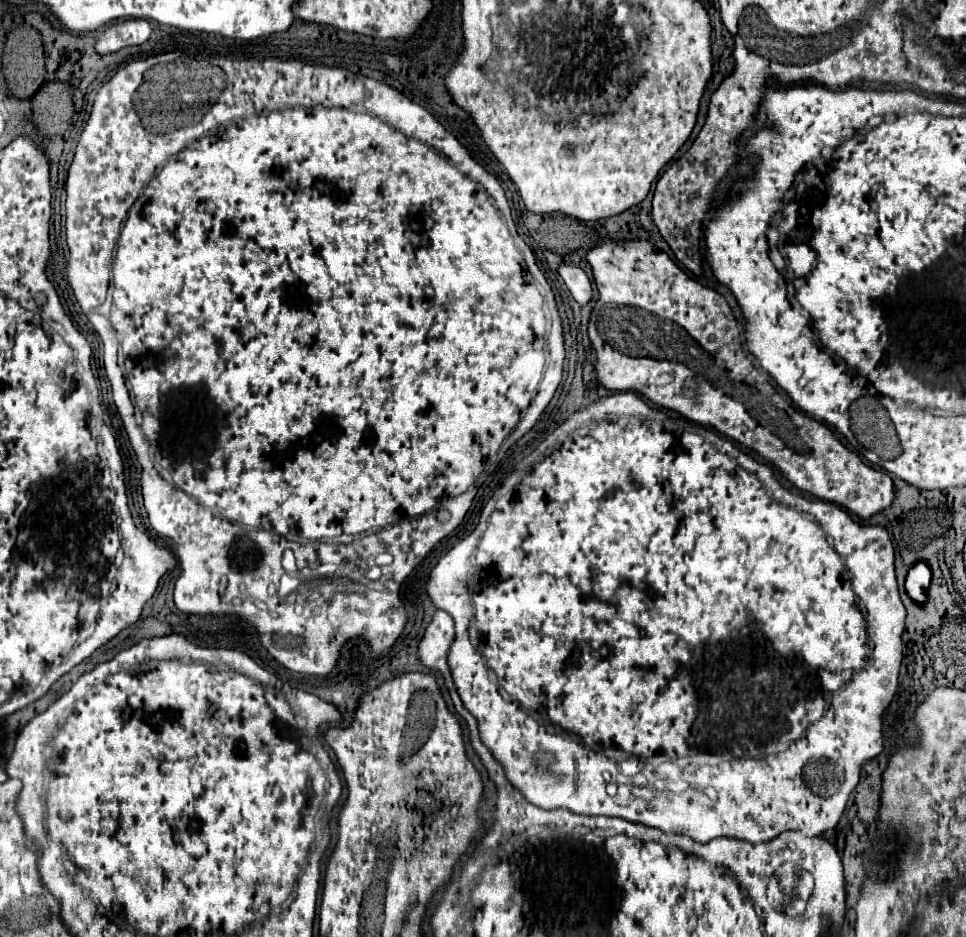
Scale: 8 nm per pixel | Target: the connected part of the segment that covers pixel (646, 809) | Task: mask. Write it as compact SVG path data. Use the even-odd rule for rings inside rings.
M615 393L615 395L609 395L609 397L605 397L605 399L601 399L601 401L597 401L597 403L593 403L593 405L589 405L589 407L585 407L585 409L581 409L581 411L577 411L577 413L575 413L575 415L573 415L573 417L571 417L571 419L569 419L569 421L564 421L564 422L563 422L563 425L561 425L561 427L557 427L557 431L553 431L553 433L551 433L551 435L549 435L549 436L548 436L548 437L547 437L547 438L546 438L546 439L545 439L545 440L543 440L543 441L542 441L542 442L541 442L541 443L540 443L540 445L539 445L539 447L537 447L537 449L535 449L535 451L533 451L533 453L531 453L531 455L529 455L529 456L527 456L527 457L525 457L525 458L524 458L524 459L523 459L523 460L521 460L521 461L520 461L520 462L519 462L519 463L517 463L517 464L516 464L516 465L515 465L515 467L514 467L514 468L513 468L513 469L512 469L512 470L511 470L511 472L510 472L510 473L509 473L509 474L508 474L508 475L507 475L507 476L506 476L506 478L505 478L505 479L504 479L504 480L503 480L503 481L502 481L502 484L501 484L501 486L500 486L500 487L499 487L499 488L501 488L501 489L499 489L499 491L495 491L495 495L493 495L493 496L492 496L492 497L491 497L491 499L489 499L489 501L488 501L488 502L487 502L487 504L486 504L486 505L485 505L485 507L484 507L484 508L483 508L483 509L482 509L482 512L481 512L481 515L480 515L480 516L481 516L481 517L480 517L480 519L479 519L479 520L480 520L480 521L479 521L479 522L478 522L478 524L477 524L477 526L476 526L476 527L475 527L475 529L474 529L474 530L473 530L473 532L472 532L472 533L471 533L471 534L469 534L469 535L468 535L468 536L467 536L467 537L466 537L466 538L464 538L464 539L463 539L463 540L461 540L461 541L460 541L460 542L459 542L459 543L457 543L457 545L455 545L455 547L453 547L453 549L451 549L451 551L449 551L449 553L446 553L446 554L445 554L445 555L443 555L443 556L441 556L441 558L440 558L440 559L439 559L439 563L437 563L437 565L435 565L435 569L433 569L433 571L431 571L431 577L429 577L429 583L427 583L427 593L429 593L429 597L431 597L431 601L433 601L433 605L435 605L435 607L437 607L437 609L443 609L443 611L447 611L447 613L449 613L449 615L451 615L451 617L453 617L453 619L455 619L455 641L453 641L453 647L451 647L451 651L449 651L449 665L451 665L451 671L453 671L453 681L455 681L455 685L457 685L457 691L459 691L459 695L461 695L461 701L463 701L463 703L465 703L465 707L467 707L467 709L469 709L469 711L471 711L471 713L473 713L473 715L475 715L475 717L477 717L477 721L479 721L479 731L481 731L481 739L483 739L483 743L485 743L485 745L487 745L487 747L489 747L489 749L491 749L491 751L493 751L493 755L497 755L497 759L499 759L499 763L501 763L501 765L503 765L503 769L505 769L505 773L507 773L507 779L509 779L509 781L511 781L511 783L513 783L513 785L515 785L515 787L517 787L517 789L519 789L519 791L521 791L521 793L523 793L523 795L525 795L525 797L527 797L527 799L529 799L529 801L531 801L531 803L533 803L533 805L537 805L537 807L541 807L541 809L569 809L569 811L573 811L573 813L577 813L577 815L589 815L589 817L595 817L595 815L609 815L609 817L621 817L621 819L627 819L627 821L633 821L633 823L643 823L643 825L649 825L649 827L657 827L657 829L661 829L661 831L667 831L667 833L675 833L675 831L681 831L681 833L687 833L687 835L689 835L689 837L693 837L693 839L695 839L695 841L701 841L701 843L707 843L707 841L711 841L711 839L715 839L715 837L735 837L735 839L743 839L743 841L749 841L749 843L761 843L761 841L769 841L769 839L773 839L773 837L777 837L777 835L779 835L779 833L783 833L783 831L787 831L787 829L799 829L799 831L805 831L805 833L813 833L813 835L819 835L819 833L823 833L823 831L827 831L827 829L833 829L833 827L835 827L835 825L837 825L837 821L839 821L839 817L841 817L841 813L843 813L843 809L845 809L845 805L847 805L847 799L849 799L849 795L851 795L851 791L853 791L853 789L855 789L855 787L857 787L857 783L859 783L859 775L861 775L861 767L863 767L863 763L867 763L867 761L869 761L869 759L873 759L873 757L877 757L877 755L879 755L879 753L881 753L881 749L883 749L883 733L881 733L881 715L883 715L883 711L885 711L885 709L887 709L887 707L889 707L889 703L891 703L891 699L893 699L893 695L895 695L895 691L897 691L897 675L899 675L899 665L901 665L901 647L903 647L903 641L901 641L901 633L903 633L903 629L905 629L905 625L903 625L903 621L905 621L905 607L903 607L903 603L901 603L901 599L899 599L899 589L897 589L897 581L895 581L895 567L893 567L893 559L895 559L895 553L893 553L893 545L891 545L891 539L889 539L889 533L887 533L887 529L885 529L885 527L879 527L879 525L865 525L865 523L857 523L857 521L853 521L853 519L851 519L851 517L849 517L849 515L847 515L847 513L845 513L845 511L843 511L843 509L841 509L841 507L839 507L839 505L833 505L833 503L825 503L825 501L819 501L819 499L807 499L807 497L805 497L805 495L799 495L799 493L791 493L791 491L787 491L787 489L783 489L783 485L781 485L781 483L779 483L779 481L777 481L777 479L773 479L773 477L765 477L765 487L761 487L761 483L757 483L757 475L755 475L755 471L765 471L765 473L773 473L773 469L771 469L771 467L769 467L769 465L759 465L759 463L757 463L757 461L753 461L753 459L751 459L751 457L747 457L747 455L745 455L745 453L741 453L741 451L739 451L739 449L737 449L737 447L735 447L735 451L725 451L725 453L723 453L723 451L721 451L721 449L717 449L717 445L715 445L715 443L713 443L713 441L711 441L711 439L713 439L713 437L715 437L715 435L713 435L713 433L711 433L711 435L709 435L709 433L711 433L711 431L709 431L709 429L705 429L705 427L701 427L701 425L697 425L697 423L691 423L691 421L687 421L687 419L685 419L685 417L679 417L679 415L669 415L669 413L665 413L665 411L659 411L659 409L653 409L653 407L647 407L647 403L645 403L645 401L643 401L643 399L639 399L639 397L637 397L637 395L635 395L635 393ZM605 405L617 405L617 407L615 407L615 409L609 409L609 411L605 411ZM851 575L853 575L853 585L855 585L855 583L857 583L857 595L853 595L853 587L851 587ZM857 597L859 597L859 599L861 599L861 601L863 601L863 603L865 603L865 609L867 609L867 631L869 631L869 639L867 639L867 633L865 633L865 611L863 611L863 605L861 605L861 601L859 601L859 599L857 599ZM471 619L477 619L477 629L479 629L479 643L477 643L477 645L479 645L479 647L481 647L481 651L479 651L479 649L477 649L477 647L475 647L475 645L473 645L473 643L471 643L471 639L469 639L469 623L471 623ZM489 671L493 671L493 673L495 673L495 681L491 681L491 677L489 677ZM813 699L825 699L825 703L827 703L827 711L825 711L825 713L823 713L823 715L821 715L821 717L819 717L819 719L820 719L820 720L819 720L819 721L817 721L817 722L815 722L815 723L814 723L814 724L812 724L812 725L811 725L811 726L810 726L810 727L809 727L809 728L808 728L808 730L807 730L807 733L805 733L805 729L807 729L807 723L801 723L801 721L799 721L799 717L795 717L795 707L797 707L797 705L799 705L799 701L813 701ZM629 755L635 755L635 757L645 757L645 759L649 759L649 757L653 757L653 755L669 755L669 757L679 757L679 758L678 758L678 759L675 759L675 760L673 760L673 758L669 758L669 757L668 757L668 758L666 758L666 760L665 760L665 761L663 761L663 762L662 762L662 763L663 763L663 767L670 767L670 768L671 768L671 778L669 778L669 779L701 779L701 789L687 789L687 791L685 791L685 793L681 793L681 795L673 795L673 799L669 799L669 795L667 795L667 793L659 793L659 795L657 795L657 797L655 797L655 799L651 799L651 801L645 801L645 799L641 799L641 797L631 797L631 785L629 785L629 783L621 783L621 785L619 785L619 789L617 789L617 795L615 795L615 797L607 797L607 791L605 791L605 779L603 779L603 771L605 771L605 769L615 769L615 771L617 771L617 773L619 773L619 769L617 769L617 765L615 765L615 763L621 763L621 759L629 759Z

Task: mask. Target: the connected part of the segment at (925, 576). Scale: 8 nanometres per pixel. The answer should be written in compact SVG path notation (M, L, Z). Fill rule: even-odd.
M917 561L909 573L907 573L907 581L905 581L905 589L909 593L909 597L917 603L925 603L925 595L931 583L931 569L927 565L927 561Z

